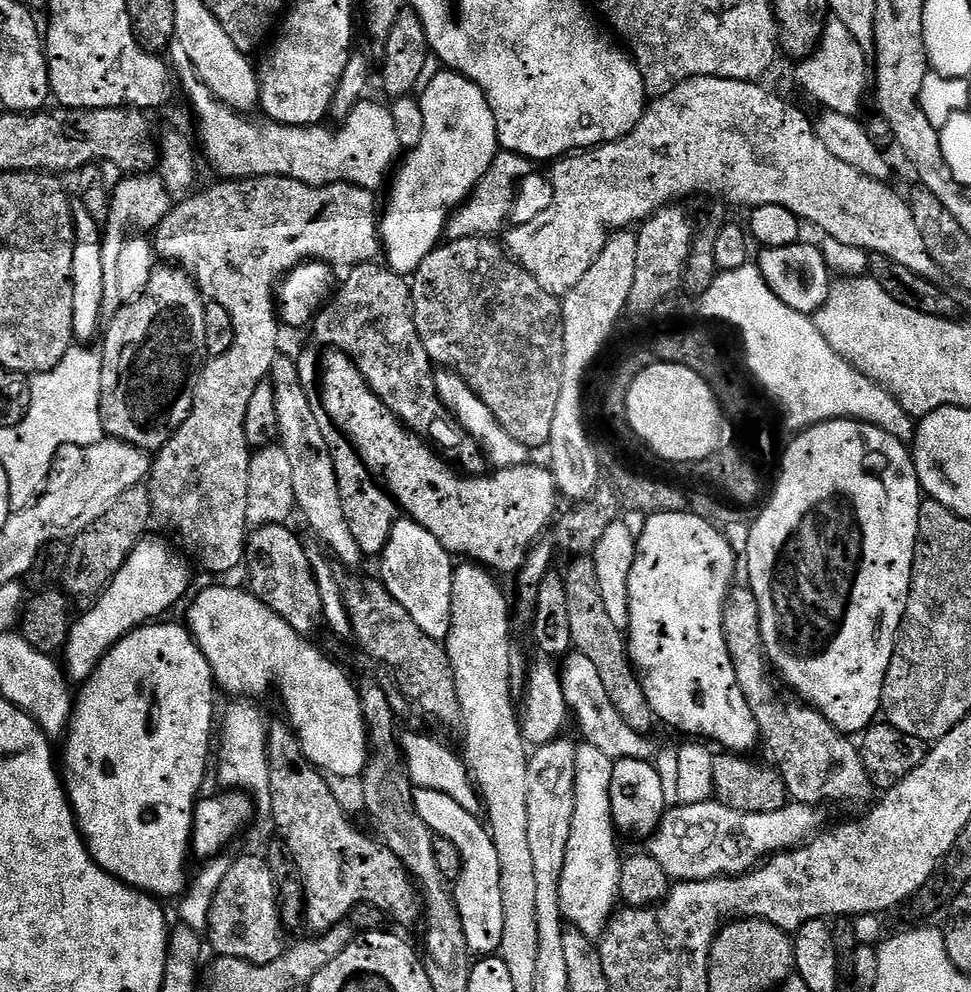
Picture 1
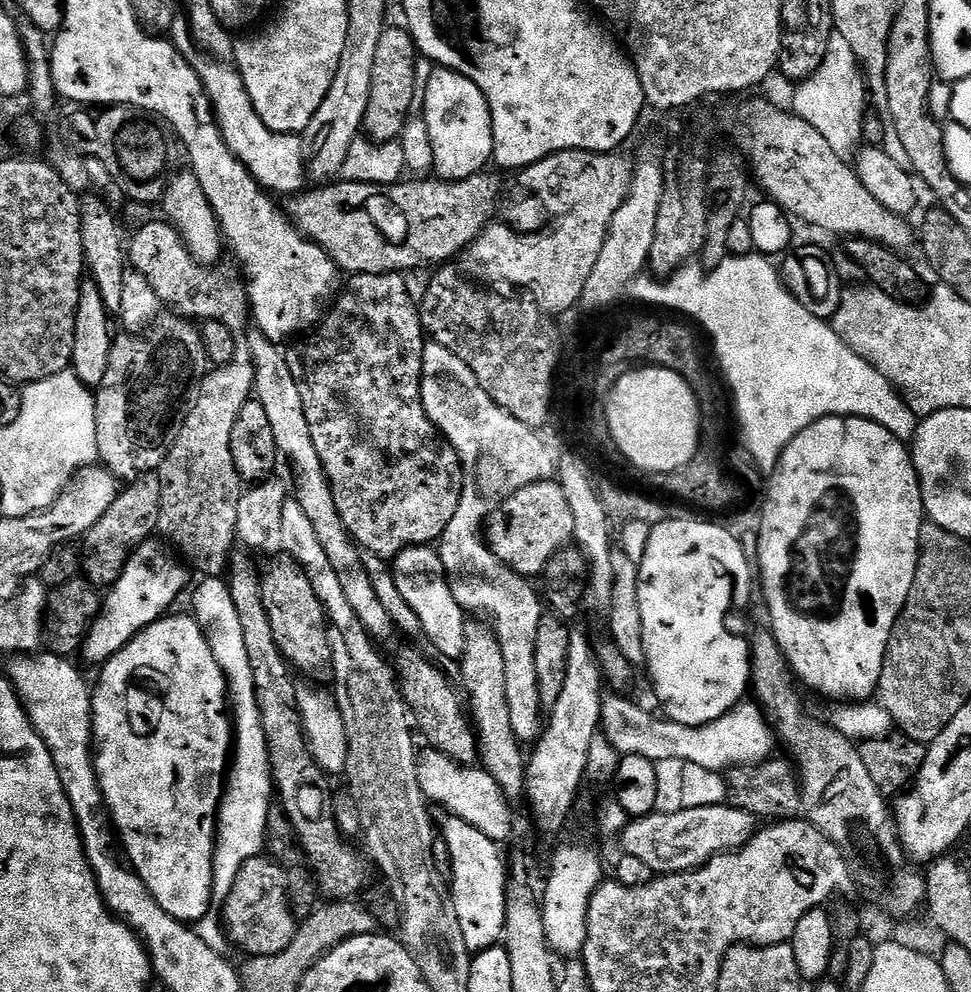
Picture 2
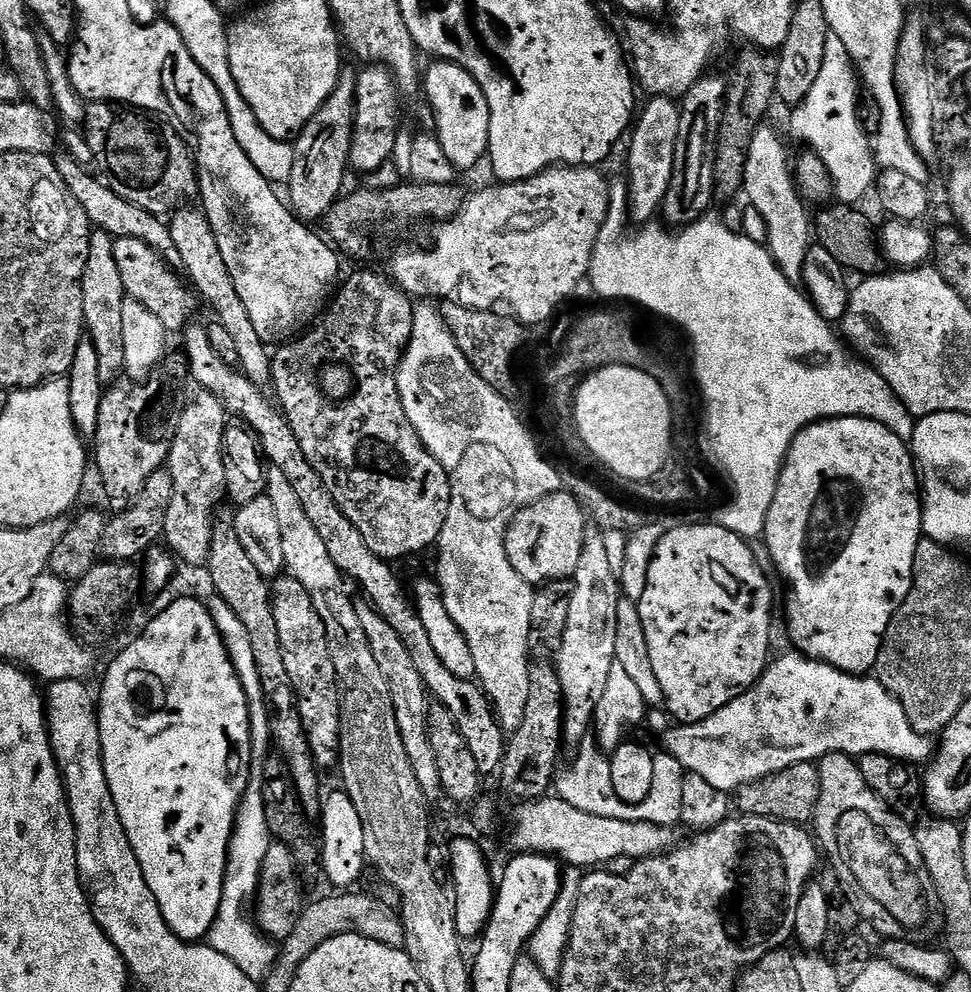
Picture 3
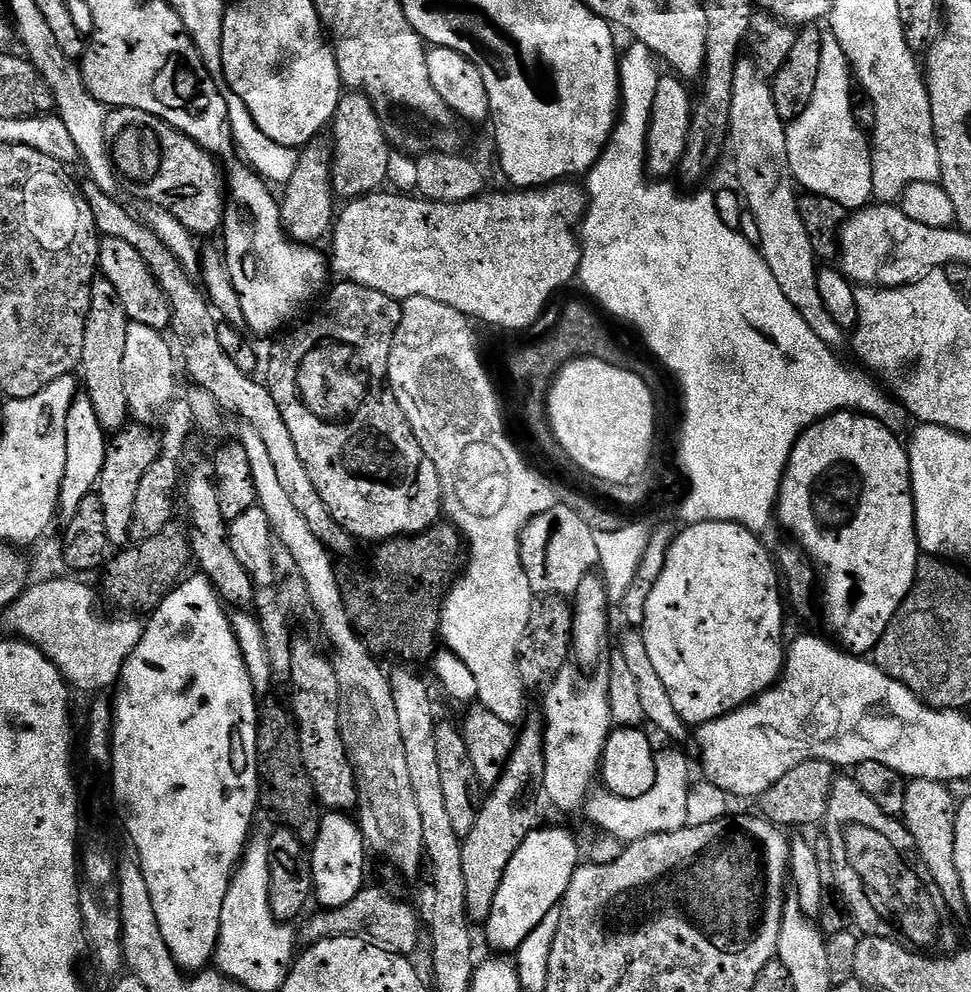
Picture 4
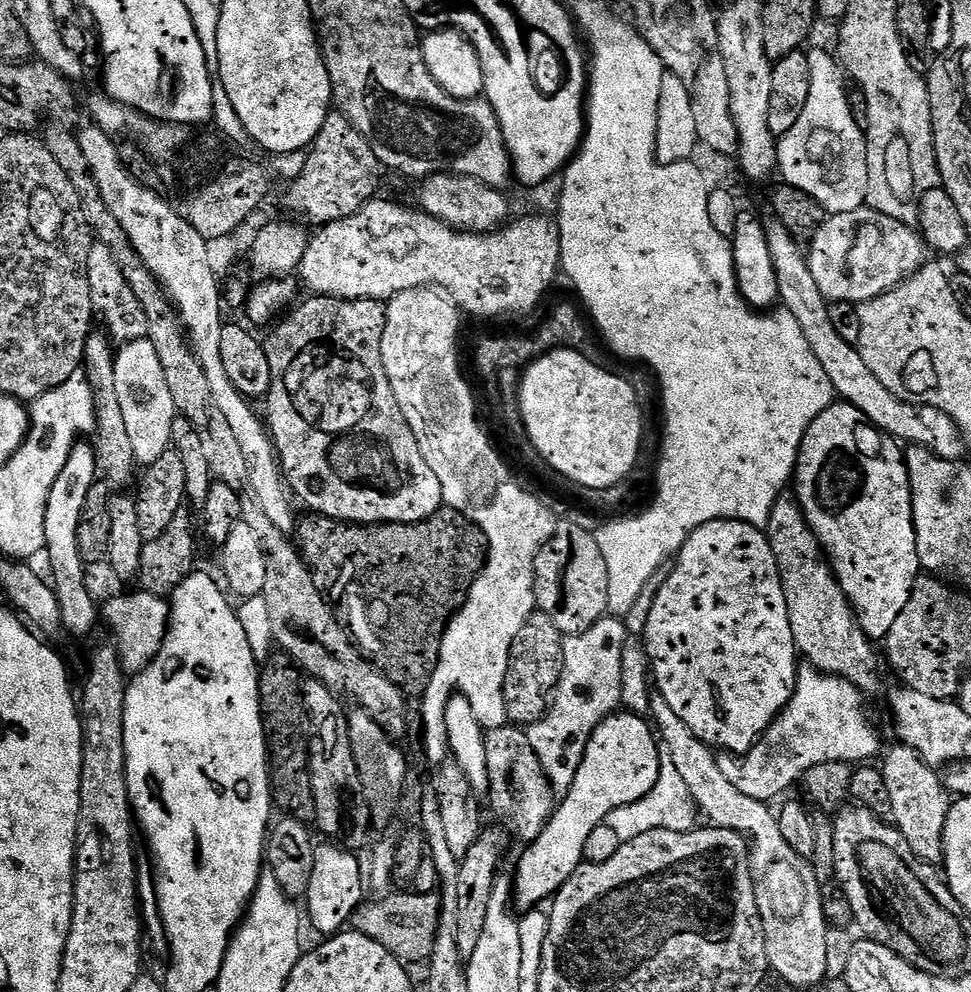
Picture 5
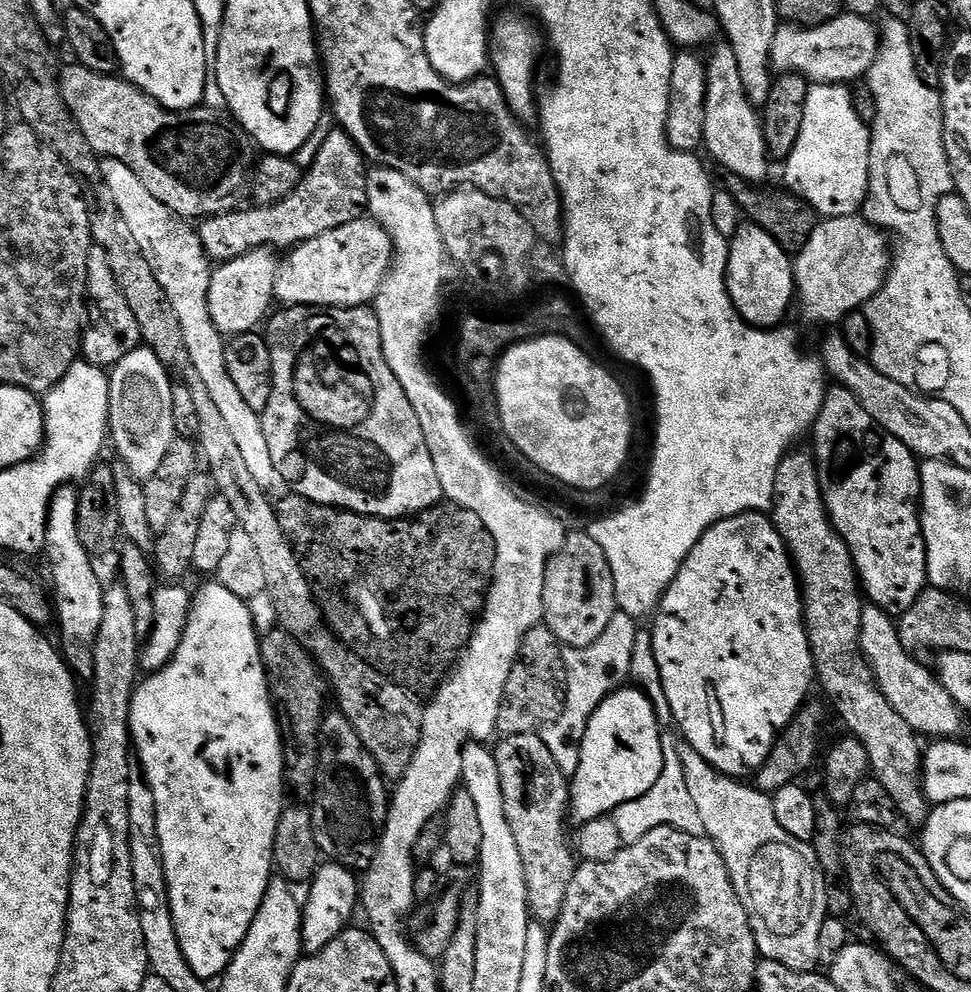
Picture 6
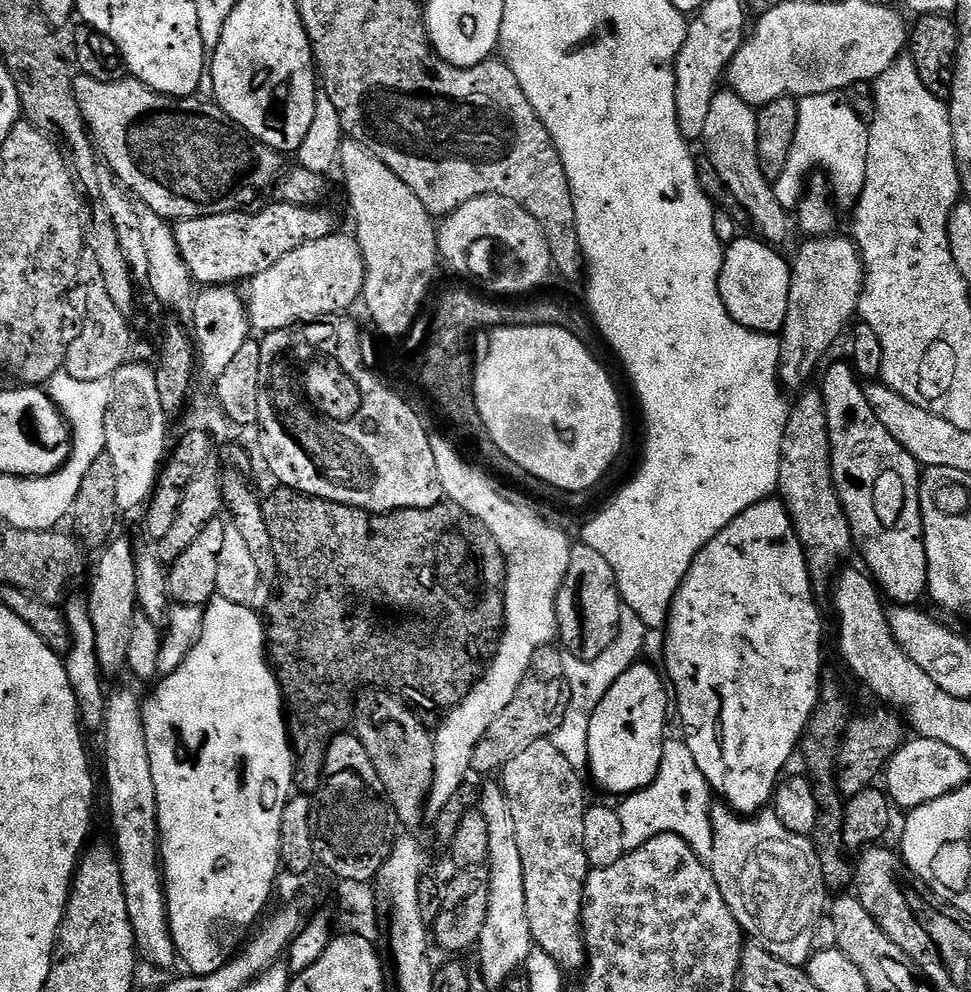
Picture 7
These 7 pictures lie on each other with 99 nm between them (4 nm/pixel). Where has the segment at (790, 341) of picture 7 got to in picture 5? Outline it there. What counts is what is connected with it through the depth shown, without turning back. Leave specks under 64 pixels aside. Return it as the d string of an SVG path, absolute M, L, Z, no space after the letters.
M865 206L858 210L829 215L824 225L814 234L806 255L810 274L814 274L814 282L818 282L818 290L822 292L825 300L859 306L864 301L878 298L884 292L897 288L904 280L910 279L919 268L924 267L930 252L923 236L913 225L903 224L898 222L898 218L890 218L890 214L882 214Z

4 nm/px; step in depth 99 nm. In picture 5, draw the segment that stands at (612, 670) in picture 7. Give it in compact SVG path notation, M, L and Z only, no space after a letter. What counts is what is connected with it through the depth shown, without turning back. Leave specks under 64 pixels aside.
M605 614L581 635L565 636L563 642L564 678L558 702L550 717L527 727L530 744L558 796L569 792L593 730L619 709L622 688L622 649L630 639L623 619Z

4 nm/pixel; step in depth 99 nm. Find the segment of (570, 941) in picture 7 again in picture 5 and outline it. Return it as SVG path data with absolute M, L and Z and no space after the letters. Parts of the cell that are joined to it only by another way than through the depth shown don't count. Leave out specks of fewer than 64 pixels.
M520 726L489 728L485 731L486 766L490 770L490 801L500 811L500 816L508 826L512 826L517 838L531 842L542 834L546 822L556 811L558 795L544 773L527 731Z

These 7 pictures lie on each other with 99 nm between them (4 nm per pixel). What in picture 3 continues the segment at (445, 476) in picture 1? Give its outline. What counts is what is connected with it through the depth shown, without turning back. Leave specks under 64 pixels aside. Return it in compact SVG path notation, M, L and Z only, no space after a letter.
M563 490L551 492L549 496L535 500L508 523L504 541L506 542L506 558L510 558L510 566L514 566L514 570L518 570L518 574L523 580L533 586L546 584L549 580L567 580L575 577L578 570L578 558L582 558L582 546L586 531L584 522L586 524L586 515L583 509L568 492Z

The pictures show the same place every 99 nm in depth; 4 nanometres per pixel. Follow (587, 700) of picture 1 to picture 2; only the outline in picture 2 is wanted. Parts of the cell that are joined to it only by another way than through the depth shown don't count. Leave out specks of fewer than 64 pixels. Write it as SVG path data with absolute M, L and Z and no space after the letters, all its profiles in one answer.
M623 695L613 696L616 696L613 700L605 699L601 703L600 727L602 735L610 742L610 746L614 746L614 750L620 752L621 757L637 756L653 762L678 758L683 764L693 763L724 774L733 768L745 768L747 764L763 764L773 759L775 752L772 751L778 748L772 725L755 702L741 702L722 718L695 728L659 715L651 716L646 709L623 700L620 697Z

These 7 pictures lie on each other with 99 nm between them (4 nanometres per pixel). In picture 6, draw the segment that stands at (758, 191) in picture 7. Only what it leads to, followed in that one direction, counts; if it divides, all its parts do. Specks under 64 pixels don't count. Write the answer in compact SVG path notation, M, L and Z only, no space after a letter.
M735 66L728 68L708 68L708 88L704 98L706 108L706 130L703 147L740 182L756 186L768 176L770 157L764 141L764 131L760 125L761 115L757 105L748 100L742 86L742 78Z

